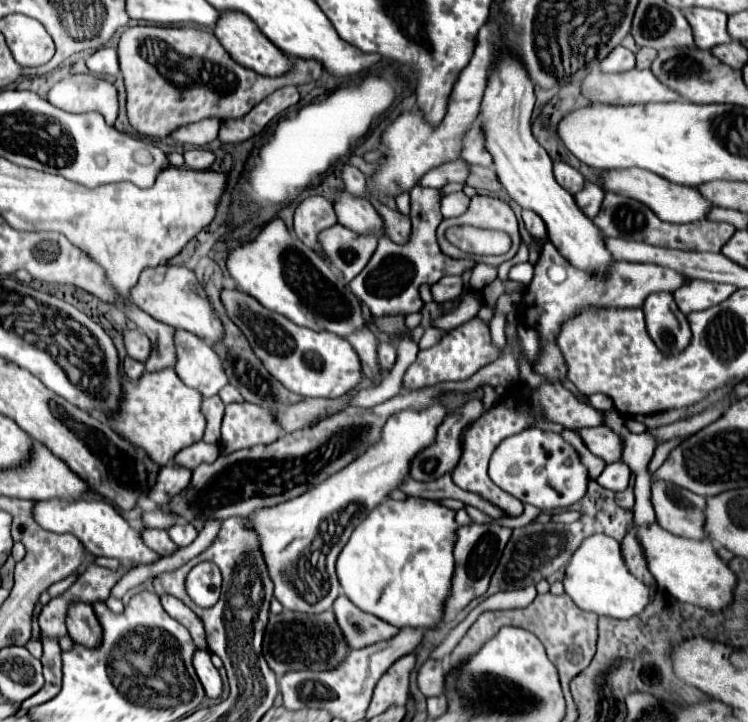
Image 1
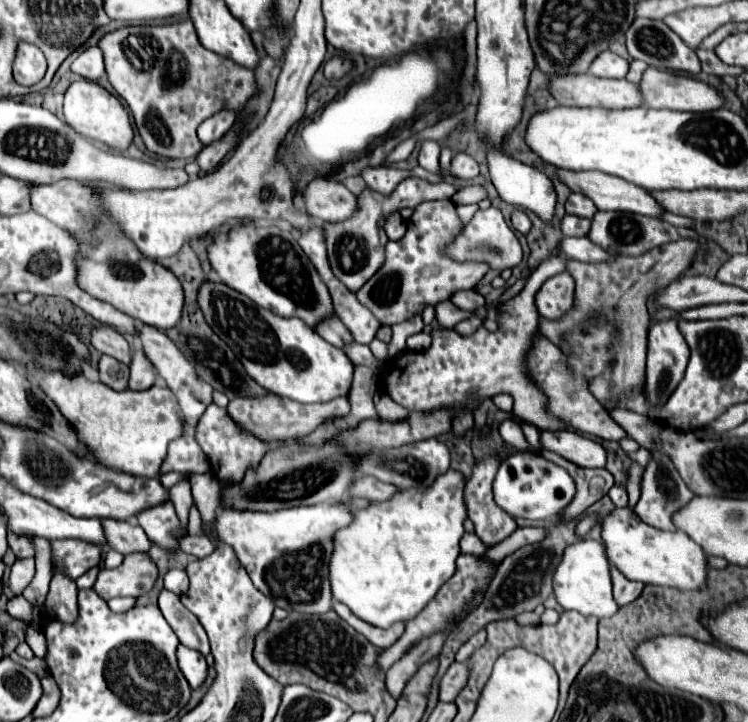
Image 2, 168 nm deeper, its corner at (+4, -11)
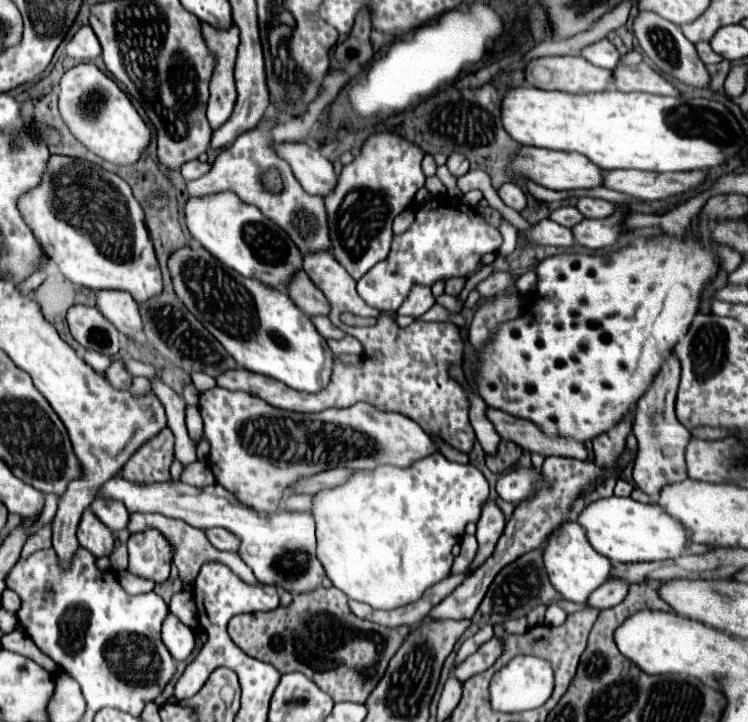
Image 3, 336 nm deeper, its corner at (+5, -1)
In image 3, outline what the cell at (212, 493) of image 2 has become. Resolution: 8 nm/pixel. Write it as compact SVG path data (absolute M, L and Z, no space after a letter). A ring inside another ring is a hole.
M187 407L187 429L193 441L201 439L203 433L203 423L201 423L201 415L197 411L197 407Z

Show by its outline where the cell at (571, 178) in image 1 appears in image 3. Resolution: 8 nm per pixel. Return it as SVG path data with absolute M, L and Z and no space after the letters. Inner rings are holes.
M579 197L577 199L577 209L591 219L599 219L599 217L609 217L613 213L613 203L597 199L597 197Z

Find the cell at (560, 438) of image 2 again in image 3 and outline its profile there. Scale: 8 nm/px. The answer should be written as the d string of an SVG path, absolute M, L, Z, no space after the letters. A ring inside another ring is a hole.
M491 407L487 409L487 417L493 421L497 433L503 439L511 439L523 449L541 453L545 457L563 455L573 459L587 459L589 455L583 441L573 441L569 437L549 437L549 433L545 433L541 427L537 427L529 419L519 419Z

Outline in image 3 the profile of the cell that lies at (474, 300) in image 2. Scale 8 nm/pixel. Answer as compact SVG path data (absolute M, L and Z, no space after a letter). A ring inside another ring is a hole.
M495 271L487 279L477 283L475 289L481 297L495 297L495 295L503 293L509 285L511 285L511 275L505 273L505 271Z

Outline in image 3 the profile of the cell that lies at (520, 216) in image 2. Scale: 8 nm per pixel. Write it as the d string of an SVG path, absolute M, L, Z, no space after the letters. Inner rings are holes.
M511 183L503 185L503 187L499 189L499 197L503 199L503 203L505 203L507 207L511 207L511 209L515 209L515 211L523 211L523 209L527 207L527 195L525 195L525 191L523 191L521 187L517 187L517 185L511 185Z

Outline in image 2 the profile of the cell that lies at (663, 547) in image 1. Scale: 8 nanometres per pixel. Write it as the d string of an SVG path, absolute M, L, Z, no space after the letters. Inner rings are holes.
M614 509L602 519L602 545L606 559L618 567L632 581L668 585L678 589L700 589L706 581L706 555L684 531L662 531L642 523L638 515L628 509Z

